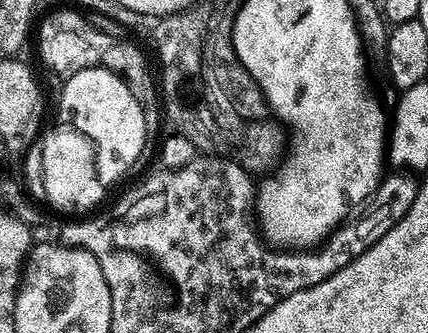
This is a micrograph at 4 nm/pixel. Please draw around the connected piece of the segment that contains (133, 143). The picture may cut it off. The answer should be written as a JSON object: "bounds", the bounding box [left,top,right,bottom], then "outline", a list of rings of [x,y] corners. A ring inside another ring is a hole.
{"bounds":[60,66,150,181],"outline":[[[103,66],[78,70],[73,76],[67,77],[63,84],[64,89],[60,92],[60,112],[64,116],[61,117],[66,118],[67,123],[92,140],[96,148],[96,168],[101,177],[105,181],[118,179],[143,154],[144,143],[147,142],[150,131],[148,117],[144,115],[132,86]]]}

